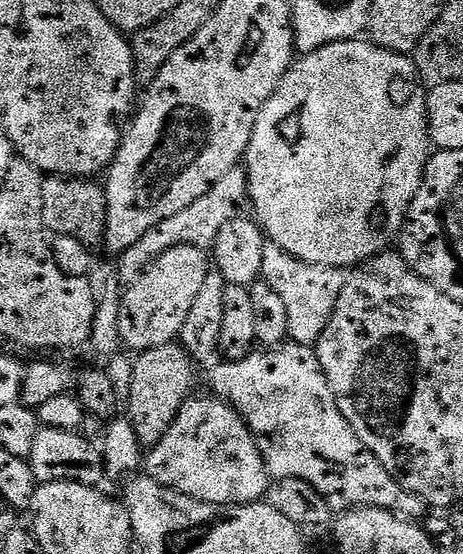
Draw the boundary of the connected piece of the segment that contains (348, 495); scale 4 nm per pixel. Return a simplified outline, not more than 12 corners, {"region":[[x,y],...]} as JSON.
{"region":[[311,345],[210,372],[275,481],[338,510],[423,501],[340,414]]}

